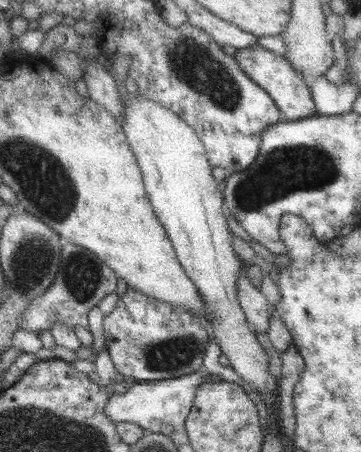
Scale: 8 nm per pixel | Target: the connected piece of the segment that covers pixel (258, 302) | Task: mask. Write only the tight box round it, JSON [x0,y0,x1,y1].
[238,266,272,334]

